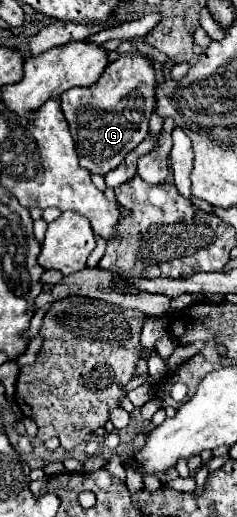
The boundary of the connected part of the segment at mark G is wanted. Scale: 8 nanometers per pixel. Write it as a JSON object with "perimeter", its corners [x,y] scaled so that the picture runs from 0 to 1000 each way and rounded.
{"perimeter":[[[595,101],[519,104],[468,120],[376,170],[300,170],[249,197],[291,236],[333,317],[401,337],[485,329],[527,302],[629,259],[629,224],[654,213],[662,151],[646,116]]]}

